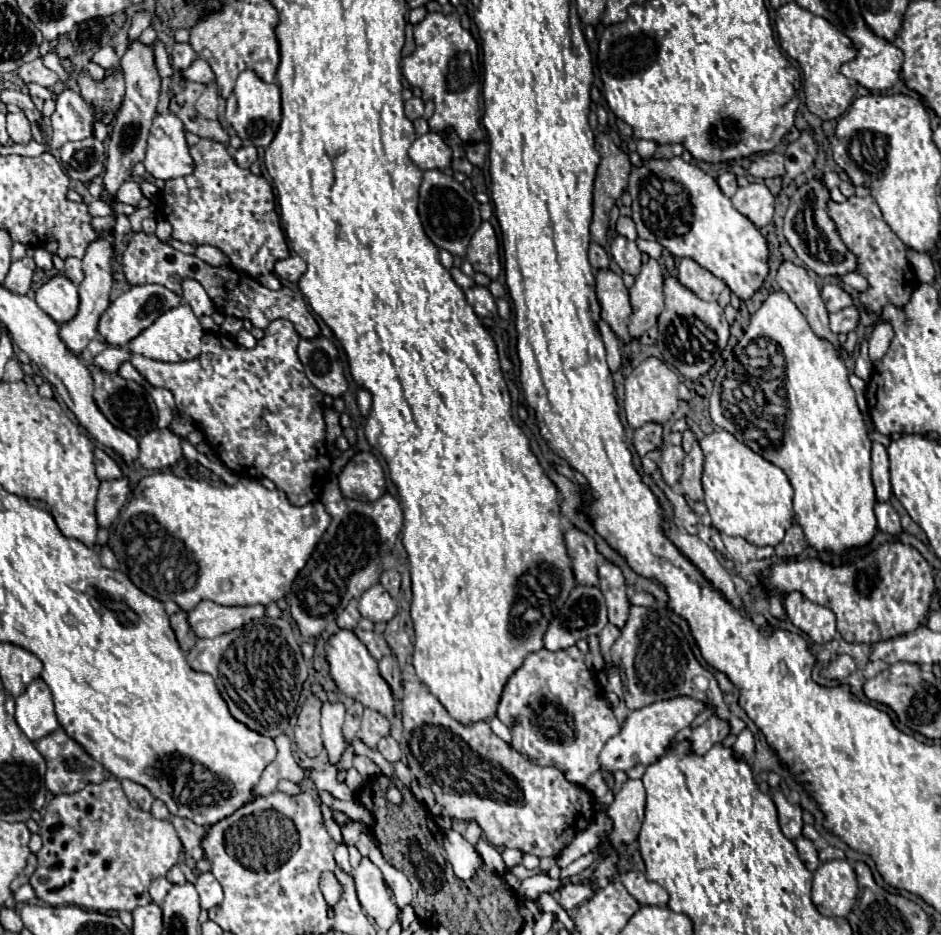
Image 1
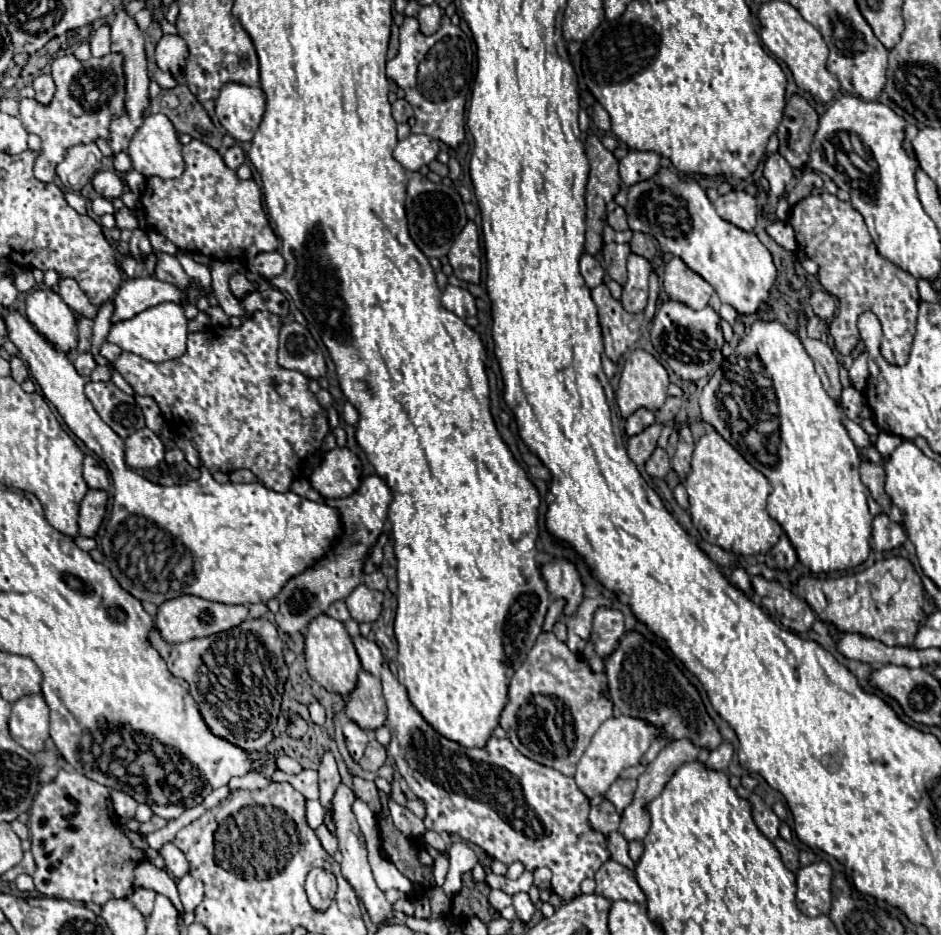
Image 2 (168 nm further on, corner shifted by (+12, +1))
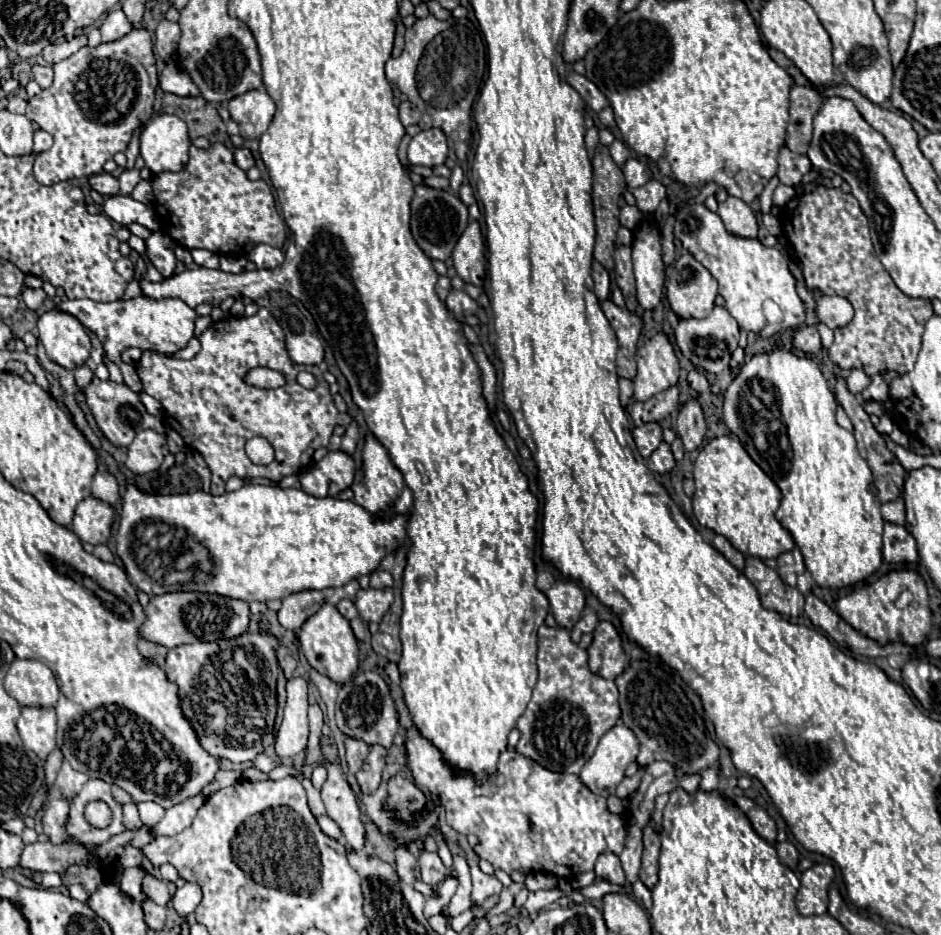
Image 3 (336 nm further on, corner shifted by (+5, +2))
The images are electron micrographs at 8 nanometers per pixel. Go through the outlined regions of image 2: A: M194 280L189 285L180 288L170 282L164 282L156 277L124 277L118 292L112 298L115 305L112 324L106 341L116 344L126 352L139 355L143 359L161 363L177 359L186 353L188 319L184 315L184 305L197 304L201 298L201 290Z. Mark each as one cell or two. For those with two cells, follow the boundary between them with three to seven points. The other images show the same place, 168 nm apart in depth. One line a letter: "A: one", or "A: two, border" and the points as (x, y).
A: two, border (183, 305), (170, 301), (160, 302), (137, 312), (129, 318), (117, 320), (113, 324)

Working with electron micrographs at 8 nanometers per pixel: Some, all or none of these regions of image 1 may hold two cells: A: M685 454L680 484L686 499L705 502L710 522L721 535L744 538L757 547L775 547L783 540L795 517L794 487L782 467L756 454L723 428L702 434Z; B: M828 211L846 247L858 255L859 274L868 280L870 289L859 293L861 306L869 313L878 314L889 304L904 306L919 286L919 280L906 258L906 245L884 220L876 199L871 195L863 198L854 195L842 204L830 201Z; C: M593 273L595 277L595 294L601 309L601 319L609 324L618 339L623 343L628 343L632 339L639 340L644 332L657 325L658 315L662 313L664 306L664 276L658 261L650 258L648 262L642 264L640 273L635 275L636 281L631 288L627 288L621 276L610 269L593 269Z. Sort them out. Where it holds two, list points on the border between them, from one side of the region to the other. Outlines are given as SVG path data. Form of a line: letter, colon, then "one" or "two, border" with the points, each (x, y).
A: two, border (698, 440), (702, 453), (700, 483), (703, 501)
B: one
C: two, border (629, 288), (630, 312), (627, 318), (626, 329), (630, 339)

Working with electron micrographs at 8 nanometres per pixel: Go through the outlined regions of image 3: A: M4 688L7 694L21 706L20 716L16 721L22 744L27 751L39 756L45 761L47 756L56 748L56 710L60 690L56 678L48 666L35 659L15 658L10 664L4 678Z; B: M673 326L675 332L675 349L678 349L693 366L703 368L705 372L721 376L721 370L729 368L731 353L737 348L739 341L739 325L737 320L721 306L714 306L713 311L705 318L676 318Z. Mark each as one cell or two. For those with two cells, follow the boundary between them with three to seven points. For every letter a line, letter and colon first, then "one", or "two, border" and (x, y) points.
A: two, border (22, 707), (25, 705), (53, 707)
B: one

